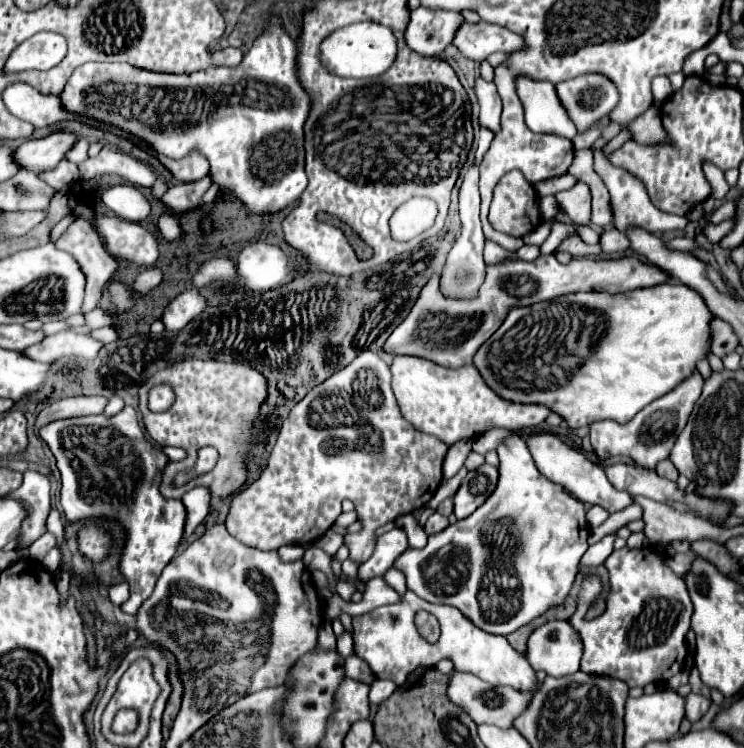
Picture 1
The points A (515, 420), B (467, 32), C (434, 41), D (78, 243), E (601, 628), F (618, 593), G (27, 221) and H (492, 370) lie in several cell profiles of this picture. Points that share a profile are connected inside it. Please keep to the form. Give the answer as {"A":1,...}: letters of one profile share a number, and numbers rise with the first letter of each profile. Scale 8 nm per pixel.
{"A":1,"B":2,"C":3,"D":4,"E":5,"F":5,"G":6,"H":7}

